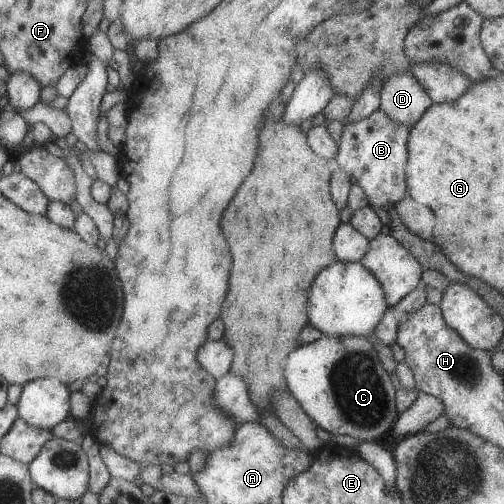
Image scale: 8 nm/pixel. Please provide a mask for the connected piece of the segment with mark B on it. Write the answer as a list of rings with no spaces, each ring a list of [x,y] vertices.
[[[378,108],[367,118],[342,126],[342,133],[337,143],[336,162],[352,182],[359,185],[373,208],[389,208],[401,200],[408,192],[406,185],[406,140],[410,126],[391,122]]]

